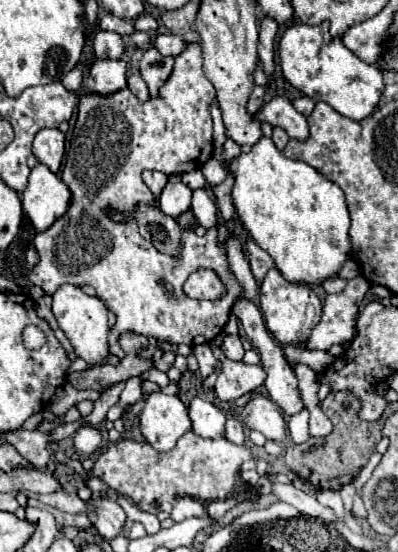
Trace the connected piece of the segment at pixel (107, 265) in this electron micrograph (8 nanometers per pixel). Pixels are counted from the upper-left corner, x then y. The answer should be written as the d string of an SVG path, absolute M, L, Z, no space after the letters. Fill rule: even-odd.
M187 42L185 50L175 56L175 66L169 76L169 80L159 90L159 96L149 98L147 102L137 100L129 88L123 88L109 96L89 96L81 94L79 98L79 116L73 128L71 146L65 158L65 166L61 172L61 178L69 188L73 188L73 204L69 206L69 212L57 220L49 230L37 234L33 238L33 246L39 254L39 264L31 270L29 280L39 286L47 296L53 296L55 290L61 284L87 284L95 288L97 296L115 312L117 322L115 330L117 334L135 332L147 338L155 338L157 342L169 342L169 344L205 344L211 342L227 324L231 306L235 300L245 298L243 288L235 274L229 270L227 260L227 244L219 244L217 240L217 226L207 230L205 236L197 236L193 230L185 230L181 234L181 254L169 256L159 252L153 244L149 244L139 232L133 222L117 224L111 222L105 214L105 206L119 208L119 210L133 210L137 202L147 202L151 206L157 206L157 201L145 182L141 180L141 172L147 170L159 170L167 176L171 174L183 174L191 170L199 170L211 156L213 156L213 120L209 114L209 104L215 98L215 86L205 78L203 74L203 60L201 60L201 44L199 42ZM199 268L211 268L215 270L223 284L227 286L227 294L217 300L191 300L183 292L183 284L189 278L191 272Z

